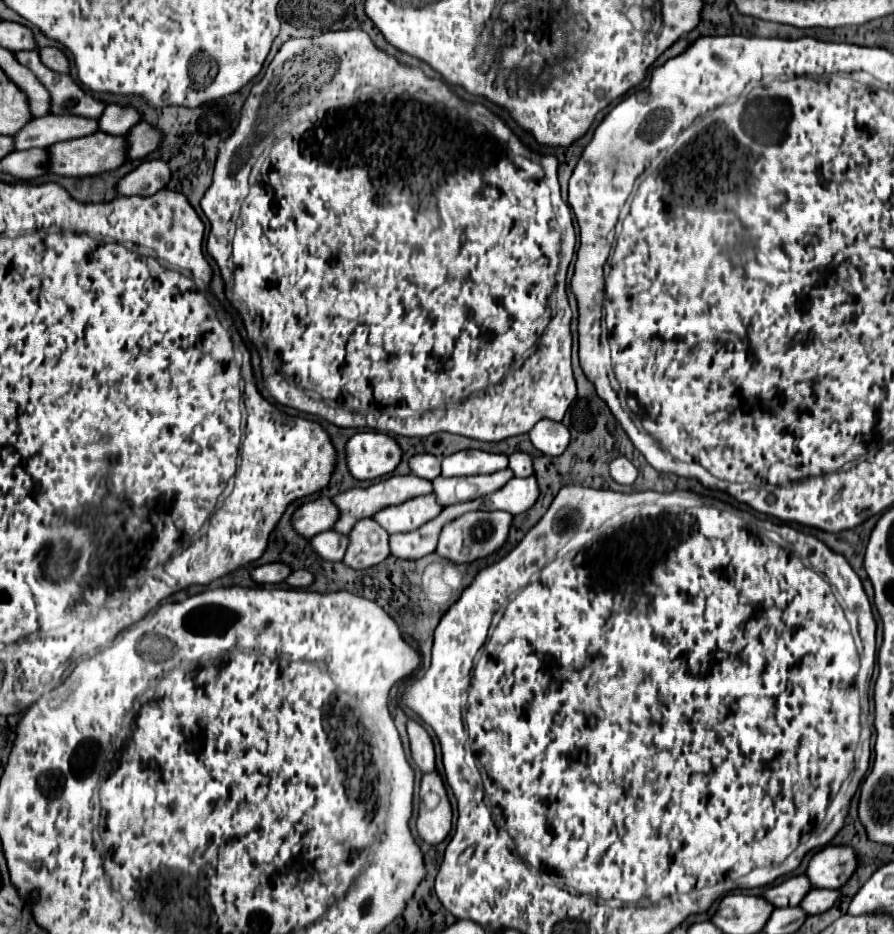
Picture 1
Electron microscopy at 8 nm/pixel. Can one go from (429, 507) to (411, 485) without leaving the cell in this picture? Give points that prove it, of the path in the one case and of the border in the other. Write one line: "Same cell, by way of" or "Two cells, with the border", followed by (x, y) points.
Two cells, with the border (373, 519), (373, 515), (376, 515), (377, 511), (389, 508), (390, 506), (399, 506), (401, 503), (412, 500), (412, 498), (419, 498), (433, 493)

